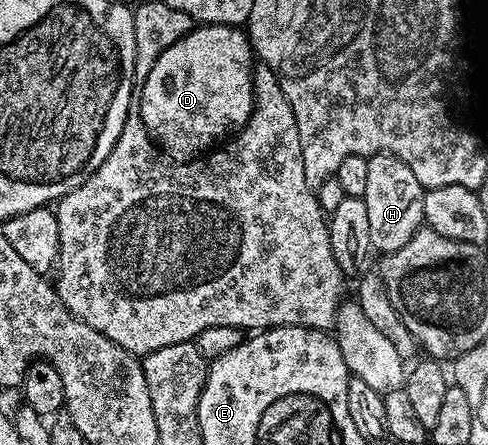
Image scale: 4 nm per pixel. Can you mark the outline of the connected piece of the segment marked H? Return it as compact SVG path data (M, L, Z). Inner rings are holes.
M372 154L366 159L366 163L368 164L368 180L364 187L364 196L362 199L364 200L364 208L368 210L368 236L370 237L371 247L373 247L375 251L378 249L380 252L379 255L385 256L396 252L396 248L404 248L404 244L406 244L408 240L412 240L412 236L423 229L422 196L424 188L420 184L420 180L416 180L416 176L412 176L412 168L408 168L408 164L404 164L404 160L400 160L396 156L392 156L391 154Z

